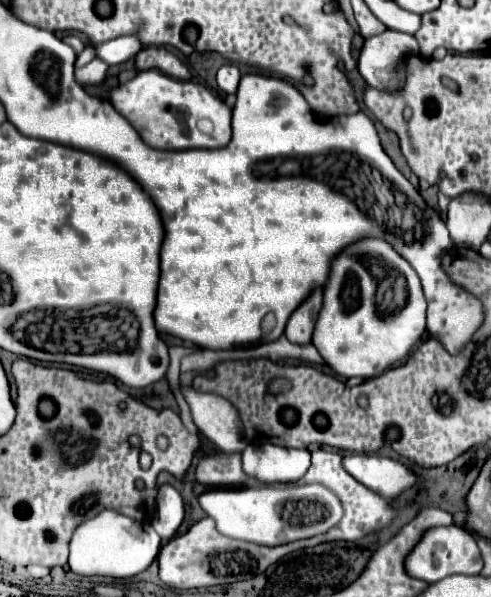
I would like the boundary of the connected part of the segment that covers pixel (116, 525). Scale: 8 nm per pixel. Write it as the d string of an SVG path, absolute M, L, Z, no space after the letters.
M104 510L98 516L82 522L70 542L70 570L80 576L132 578L144 572L160 550L160 536L150 524L140 524L116 510Z

